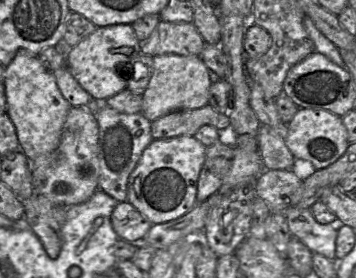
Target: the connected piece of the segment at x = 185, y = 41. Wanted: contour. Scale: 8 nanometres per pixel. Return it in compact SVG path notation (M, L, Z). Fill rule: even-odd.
M160 19L150 36L141 41L141 52L152 57L163 54L200 55L205 41L193 22Z

